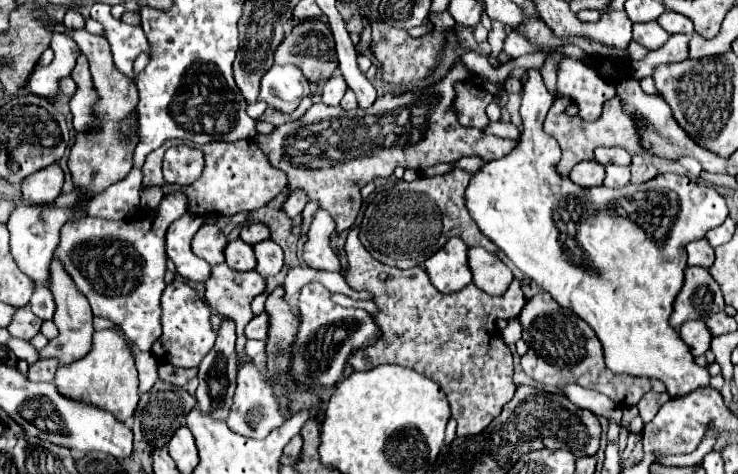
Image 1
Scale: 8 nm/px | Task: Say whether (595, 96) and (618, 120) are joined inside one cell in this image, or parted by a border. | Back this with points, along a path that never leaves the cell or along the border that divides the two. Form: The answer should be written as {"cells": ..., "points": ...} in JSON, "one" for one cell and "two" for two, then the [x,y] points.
{"cells":"two","points":[[579,115],[584,120],[596,121],[602,115],[604,104],[616,96]]}

